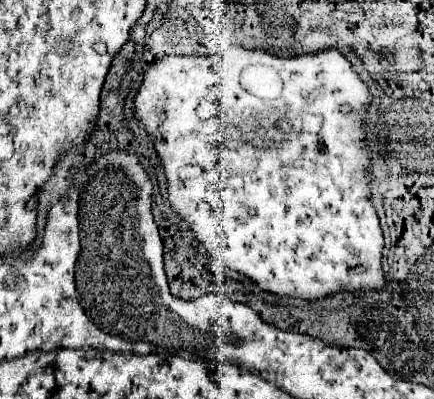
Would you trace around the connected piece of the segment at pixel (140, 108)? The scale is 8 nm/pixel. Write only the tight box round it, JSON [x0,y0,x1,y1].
[134,45,384,301]

